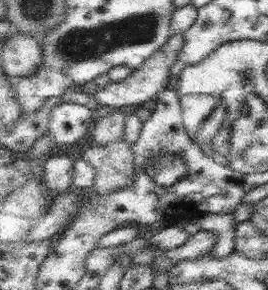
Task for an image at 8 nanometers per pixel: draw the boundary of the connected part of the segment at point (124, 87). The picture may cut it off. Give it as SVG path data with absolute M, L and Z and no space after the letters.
M173 33L170 42L162 47L153 58L146 61L146 65L141 69L134 70L134 75L122 82L109 82L104 88L97 86L86 86L94 93L95 102L100 106L109 106L110 108L122 109L126 106L138 106L143 103L156 99L162 91L168 90L171 83L172 67L177 63L179 56L183 53L182 49L186 46L186 33Z

